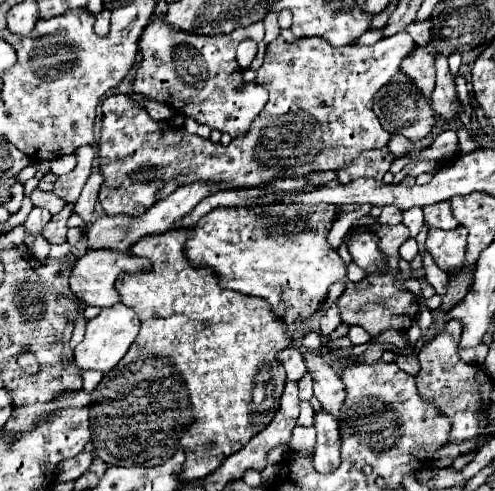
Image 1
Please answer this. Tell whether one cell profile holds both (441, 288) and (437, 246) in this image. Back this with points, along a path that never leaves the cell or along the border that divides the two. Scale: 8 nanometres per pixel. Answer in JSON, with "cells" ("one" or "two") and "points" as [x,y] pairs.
{"cells":"two","points":[[426,251],[432,254],[432,258],[434,258],[434,262],[436,262],[436,266],[438,266],[438,268],[441,268],[442,270],[449,272]]}

